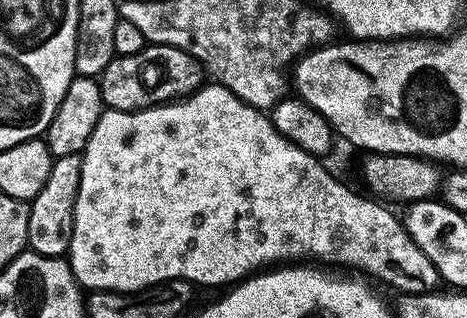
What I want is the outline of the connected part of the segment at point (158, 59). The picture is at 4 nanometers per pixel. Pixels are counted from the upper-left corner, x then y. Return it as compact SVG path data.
M148 44L132 56L114 56L97 79L108 109L138 112L140 108L153 108L156 104L169 104L192 96L205 83L205 69L185 50Z

